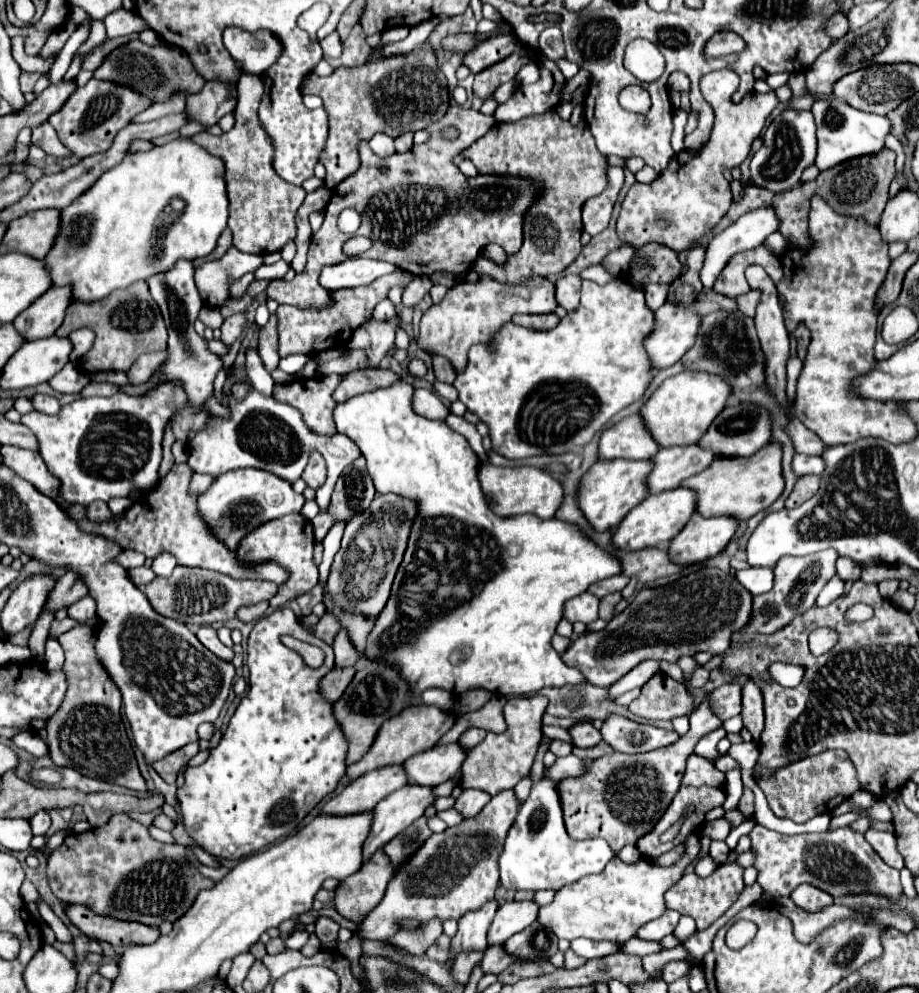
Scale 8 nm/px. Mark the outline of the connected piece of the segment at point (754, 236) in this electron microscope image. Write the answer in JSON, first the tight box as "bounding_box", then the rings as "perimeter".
{"bounding_box":[700,207,780,289],"perimeter":[[[760,207],[756,211],[744,213],[736,223],[732,223],[728,229],[724,229],[720,235],[716,235],[710,241],[708,251],[706,251],[706,261],[704,261],[704,267],[700,271],[702,285],[710,289],[732,255],[736,255],[738,251],[746,251],[746,249],[754,249],[754,247],[762,245],[770,233],[778,231],[778,227],[780,227],[780,219],[778,219],[778,215],[776,215],[776,211],[772,207]]]}

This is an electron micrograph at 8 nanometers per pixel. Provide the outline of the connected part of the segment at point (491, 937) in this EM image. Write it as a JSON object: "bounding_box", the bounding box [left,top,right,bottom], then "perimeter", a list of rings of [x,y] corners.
{"bounding_box":[488,899,540,945],"perimeter":[[[528,899],[528,901],[506,901],[504,905],[500,905],[500,909],[496,911],[494,923],[488,931],[488,943],[490,945],[504,943],[510,935],[532,925],[538,917],[538,909],[540,907],[532,899]]]}

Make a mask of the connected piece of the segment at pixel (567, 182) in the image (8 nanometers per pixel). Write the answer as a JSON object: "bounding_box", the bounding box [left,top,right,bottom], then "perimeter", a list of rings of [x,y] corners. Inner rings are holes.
{"bounding_box":[462,111,608,283],"perimeter":[[[556,111],[520,119],[518,123],[496,123],[486,135],[462,151],[480,173],[486,175],[520,175],[544,185],[544,193],[536,199],[524,219],[524,245],[518,253],[508,255],[504,263],[478,257],[472,265],[478,273],[488,273],[500,283],[518,283],[532,275],[560,275],[582,251],[582,205],[606,189],[608,161],[598,151],[586,121],[572,125],[562,121]]]}

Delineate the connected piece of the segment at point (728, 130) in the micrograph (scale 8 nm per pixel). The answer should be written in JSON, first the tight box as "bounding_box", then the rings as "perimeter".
{"bounding_box":[618,69,780,251],"perimeter":[[[730,69],[708,73],[702,79],[702,93],[706,101],[714,107],[716,121],[708,143],[698,151],[682,151],[672,161],[670,167],[652,183],[634,183],[628,191],[622,211],[618,217],[618,237],[640,249],[646,243],[660,243],[674,251],[688,249],[694,245],[708,229],[712,229],[726,213],[732,203],[730,185],[722,175],[722,169],[732,169],[740,165],[748,153],[752,141],[760,135],[768,115],[780,103],[774,91],[768,93],[748,93],[742,103],[732,103],[732,95],[738,89],[738,75]]]}

